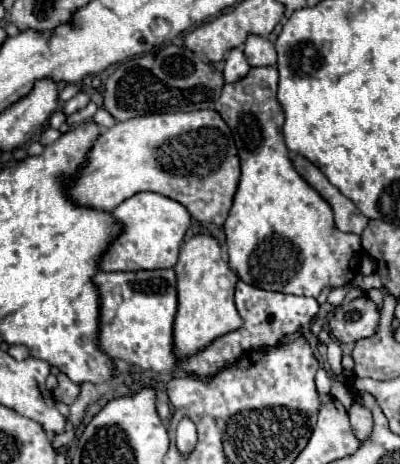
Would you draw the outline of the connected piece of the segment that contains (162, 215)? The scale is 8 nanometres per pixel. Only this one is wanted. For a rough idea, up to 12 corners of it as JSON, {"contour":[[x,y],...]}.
{"contour":[[139,192],[111,212],[123,234],[105,272],[173,268],[187,208]]}

